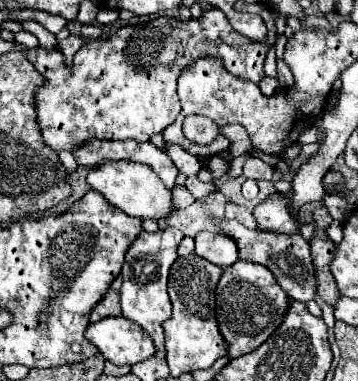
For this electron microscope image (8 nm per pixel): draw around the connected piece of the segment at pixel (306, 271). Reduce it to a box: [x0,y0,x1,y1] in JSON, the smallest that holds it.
[217,220,317,302]

